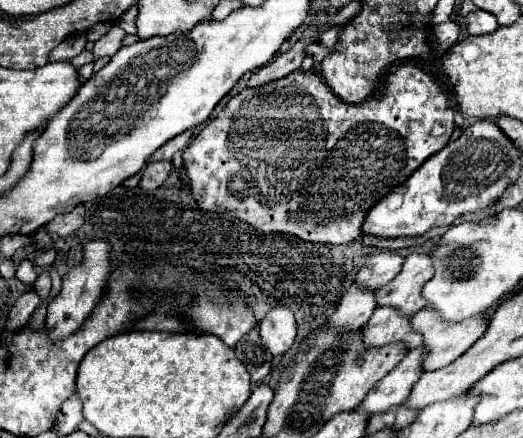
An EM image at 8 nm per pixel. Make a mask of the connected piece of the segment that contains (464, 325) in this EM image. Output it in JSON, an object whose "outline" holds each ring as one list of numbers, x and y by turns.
{"outline":[[422,309,414,317,410,317,410,325,416,333,424,337,422,347,426,349,426,355,422,361,422,371,436,371,456,361,474,341,478,341,478,337,486,331,488,321,486,321,486,315,482,315,482,317,472,317,470,321,462,321,462,323,446,323,442,321,442,317,438,317,438,313,430,309]]}

